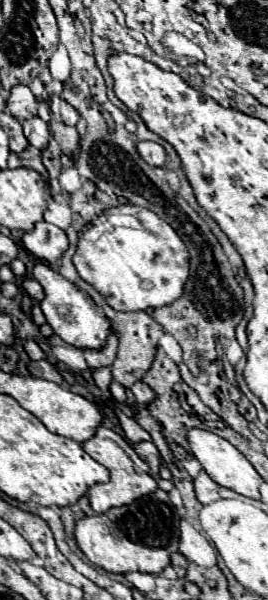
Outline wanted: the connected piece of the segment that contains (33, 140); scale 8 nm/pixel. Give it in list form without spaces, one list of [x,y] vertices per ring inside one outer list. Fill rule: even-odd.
[[[31,117],[31,119],[23,121],[23,131],[25,131],[27,141],[37,149],[45,149],[51,139],[49,125],[41,117]]]

